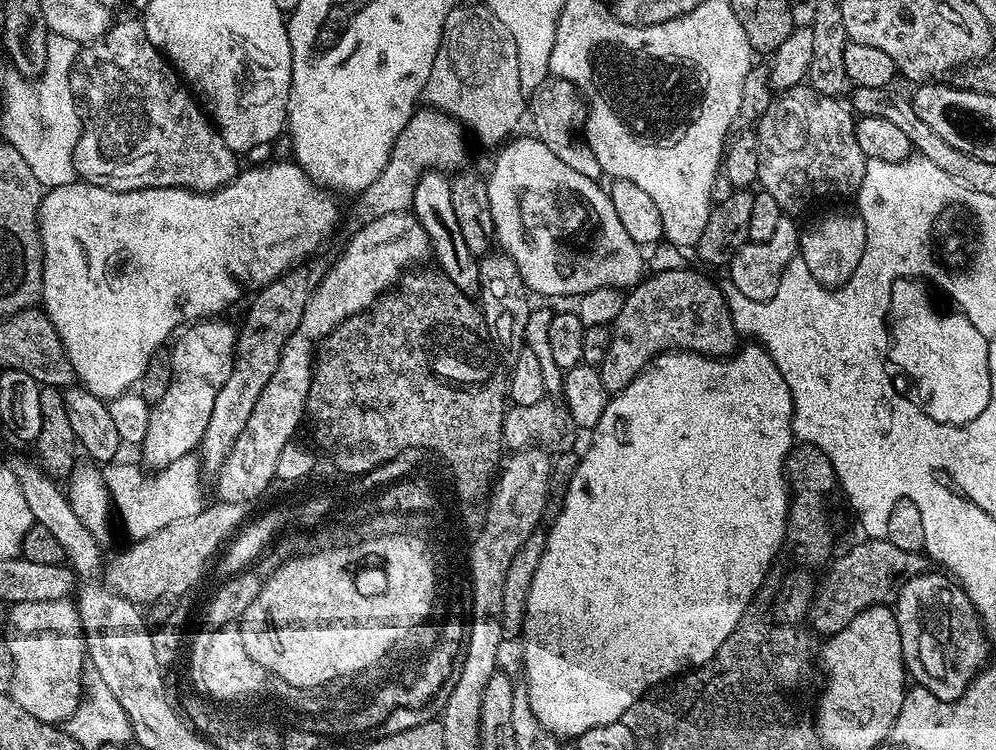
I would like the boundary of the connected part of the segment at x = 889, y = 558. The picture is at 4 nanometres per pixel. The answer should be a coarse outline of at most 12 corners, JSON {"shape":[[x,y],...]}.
{"shape":[[864,538],[817,581],[806,617],[840,632],[929,571],[923,551]]}

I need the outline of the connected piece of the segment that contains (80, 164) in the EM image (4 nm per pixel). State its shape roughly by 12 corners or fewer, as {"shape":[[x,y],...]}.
{"shape":[[139,19],[81,47],[81,181],[212,192],[237,153]]}

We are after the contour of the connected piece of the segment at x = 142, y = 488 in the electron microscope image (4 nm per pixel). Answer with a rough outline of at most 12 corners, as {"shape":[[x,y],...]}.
{"shape":[[178,458],[114,496],[133,541],[205,508],[201,463]]}

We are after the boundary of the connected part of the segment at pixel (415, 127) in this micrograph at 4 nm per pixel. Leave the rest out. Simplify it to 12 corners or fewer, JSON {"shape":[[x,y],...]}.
{"shape":[[412,113],[382,174],[347,213],[349,233],[412,207],[425,170],[465,167],[466,129]]}

